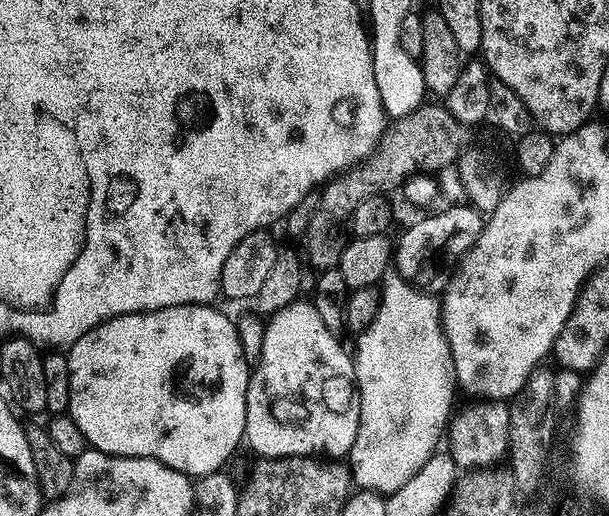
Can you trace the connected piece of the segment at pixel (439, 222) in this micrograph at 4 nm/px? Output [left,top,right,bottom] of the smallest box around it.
[394,202,485,294]

